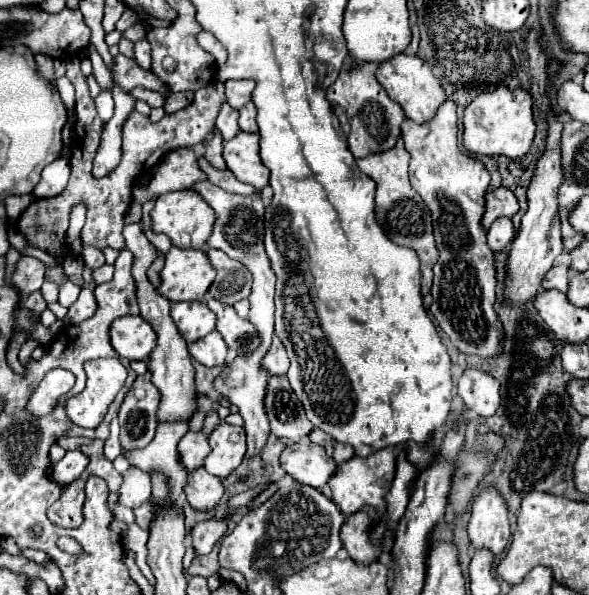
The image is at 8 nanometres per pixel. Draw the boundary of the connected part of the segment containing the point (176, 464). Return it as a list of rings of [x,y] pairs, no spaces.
[[[182,421],[182,425],[158,425],[152,443],[144,449],[126,451],[126,457],[132,465],[142,471],[162,469],[166,477],[170,477],[170,485],[174,485],[174,501],[182,495],[186,483],[186,471],[182,469],[182,461],[178,461],[177,445],[180,437],[190,429],[190,421]]]

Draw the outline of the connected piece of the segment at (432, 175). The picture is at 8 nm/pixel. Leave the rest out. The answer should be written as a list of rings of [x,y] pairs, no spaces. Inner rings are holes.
[[[448,99],[440,109],[438,115],[426,125],[414,125],[412,121],[404,119],[402,123],[402,139],[406,151],[412,155],[410,159],[410,183],[424,199],[432,213],[434,223],[434,237],[438,243],[440,259],[434,265],[434,285],[432,297],[434,303],[430,305],[430,315],[438,321],[442,331],[448,335],[452,345],[466,355],[478,355],[480,359],[494,359],[502,353],[502,321],[494,311],[496,303],[496,267],[494,267],[494,251],[486,243],[486,229],[482,229],[482,213],[486,211],[484,195],[490,183],[490,173],[486,171],[480,159],[472,159],[458,149],[458,127],[456,127],[456,105]]]

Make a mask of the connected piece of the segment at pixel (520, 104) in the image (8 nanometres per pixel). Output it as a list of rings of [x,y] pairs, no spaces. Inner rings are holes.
[[[498,87],[492,93],[478,95],[464,109],[464,147],[474,155],[506,155],[510,159],[524,157],[534,141],[532,97],[526,89]]]

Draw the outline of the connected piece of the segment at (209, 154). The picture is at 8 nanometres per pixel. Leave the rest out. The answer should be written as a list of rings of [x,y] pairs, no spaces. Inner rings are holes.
[[[214,129],[212,137],[208,137],[202,145],[202,157],[206,161],[210,161],[210,165],[214,165],[216,169],[226,169],[226,163],[222,159],[222,135],[218,133],[218,129]]]

